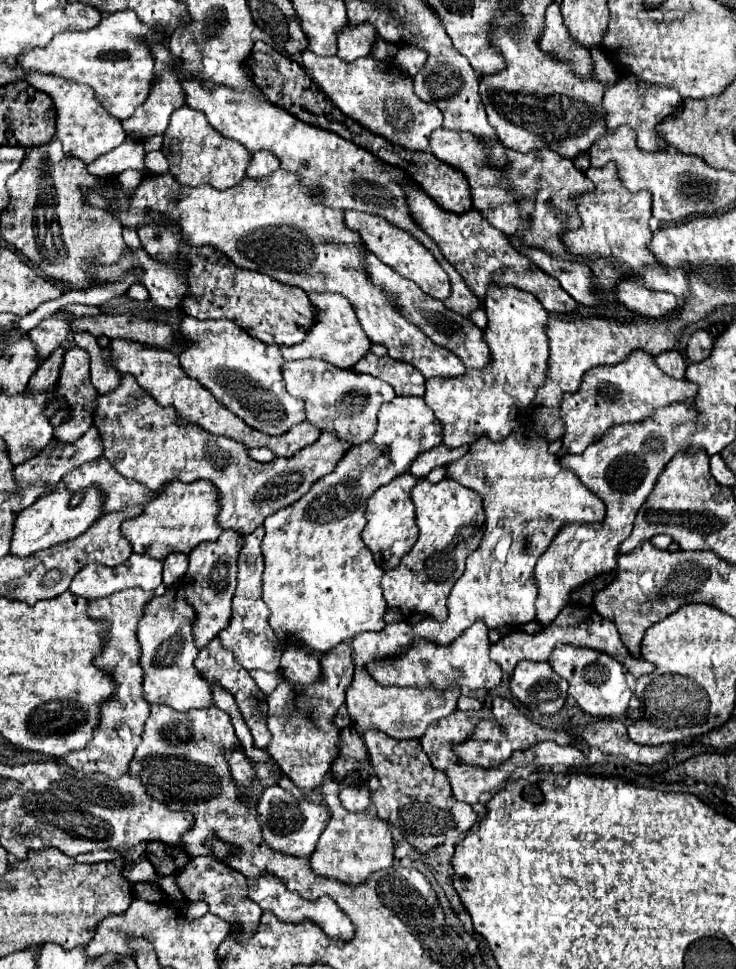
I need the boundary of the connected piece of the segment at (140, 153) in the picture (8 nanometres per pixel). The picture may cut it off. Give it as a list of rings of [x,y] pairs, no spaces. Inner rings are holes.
[[[126,140],[118,150],[108,152],[108,156],[100,156],[100,160],[94,160],[88,166],[88,172],[92,172],[92,176],[118,176],[120,172],[128,170],[128,168],[138,168],[146,172],[144,166],[144,148],[140,142],[134,140]]]

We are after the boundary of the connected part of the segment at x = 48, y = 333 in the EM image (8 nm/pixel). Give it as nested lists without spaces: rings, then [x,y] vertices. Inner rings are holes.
[[[60,312],[48,320],[42,320],[32,332],[28,332],[28,338],[36,346],[40,360],[48,358],[62,342],[68,340],[68,336],[70,336],[68,318],[70,318],[70,314]]]

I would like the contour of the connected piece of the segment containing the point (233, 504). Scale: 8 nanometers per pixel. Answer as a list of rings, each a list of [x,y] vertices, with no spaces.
[[[128,374],[122,376],[122,384],[116,390],[104,396],[100,394],[96,402],[94,424],[104,442],[104,456],[112,460],[112,466],[122,476],[152,490],[174,478],[182,482],[188,478],[212,482],[220,494],[216,522],[222,530],[234,530],[240,536],[252,534],[264,524],[266,516],[302,498],[318,478],[334,470],[336,462],[350,448],[350,444],[340,444],[330,432],[322,432],[312,446],[302,448],[298,454],[262,464],[248,458],[242,444],[180,422],[172,408],[160,408]]]

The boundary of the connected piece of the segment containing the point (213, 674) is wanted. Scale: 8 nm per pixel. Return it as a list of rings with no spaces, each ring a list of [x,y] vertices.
[[[218,638],[212,640],[208,646],[204,646],[204,648],[200,650],[198,658],[194,660],[194,666],[196,666],[196,670],[200,672],[200,676],[202,676],[208,684],[218,684],[220,688],[228,690],[228,692],[236,698],[236,704],[238,704],[238,708],[240,708],[240,712],[242,712],[242,716],[244,716],[244,720],[246,720],[246,724],[248,724],[248,728],[250,728],[250,732],[252,732],[254,746],[256,746],[256,748],[266,748],[272,736],[270,736],[270,732],[268,732],[268,728],[266,728],[266,724],[264,724],[264,692],[262,692],[262,690],[258,688],[258,684],[252,680],[252,676],[248,674],[248,670],[244,670],[244,668],[240,668],[240,664],[236,664],[232,652],[224,650],[224,648],[220,646],[220,640],[218,640]]]

